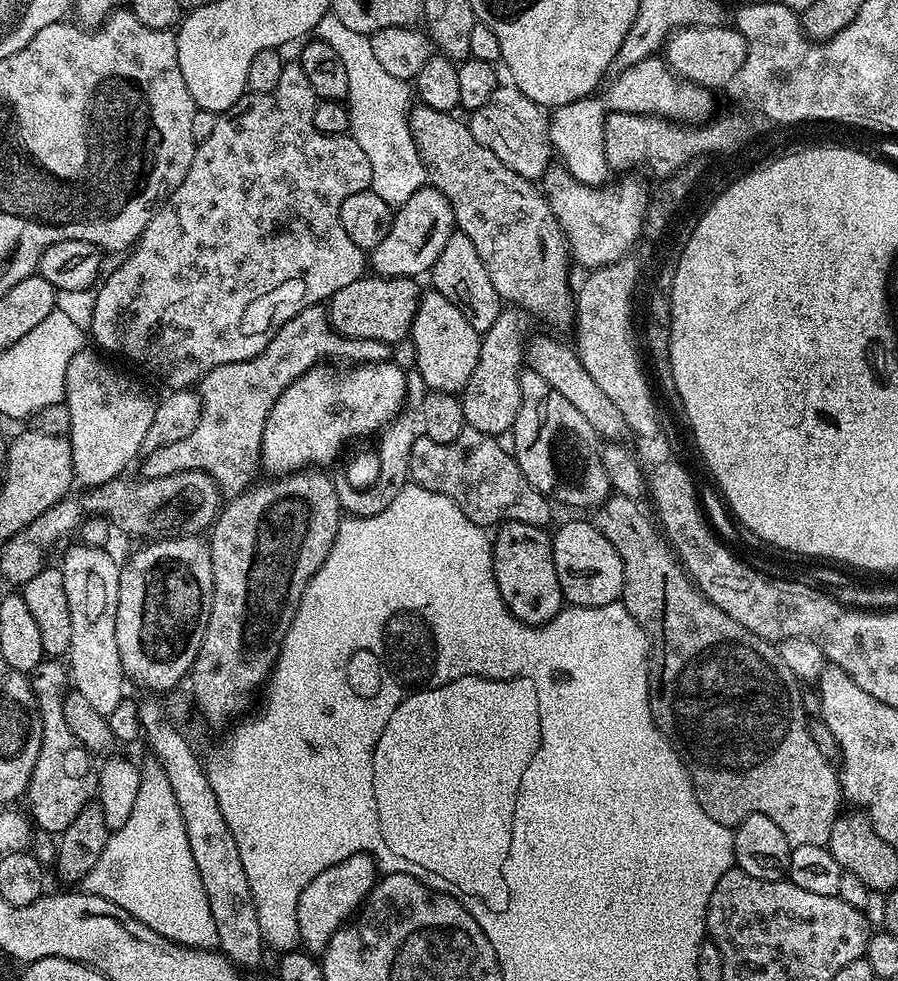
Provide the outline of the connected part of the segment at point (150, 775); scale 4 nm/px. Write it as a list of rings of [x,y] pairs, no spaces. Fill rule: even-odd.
[[[150,760],[150,763],[141,767],[138,795],[133,809],[130,810],[129,819],[122,829],[109,833],[98,861],[94,862],[93,869],[88,870],[82,879],[77,881],[76,888],[82,893],[106,898],[107,901],[122,906],[134,919],[172,943],[201,950],[210,950],[218,946],[209,899],[206,898],[202,878],[199,877],[194,856],[190,851],[186,826],[182,822],[181,811],[178,809],[173,791],[170,790],[165,772],[161,770],[157,761]]]

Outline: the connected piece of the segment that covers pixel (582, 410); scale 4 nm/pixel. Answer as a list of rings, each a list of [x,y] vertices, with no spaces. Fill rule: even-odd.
[[[540,336],[533,344],[531,341],[527,345],[526,364],[542,374],[542,378],[546,378],[546,382],[550,382],[550,386],[554,386],[554,390],[558,390],[558,394],[562,394],[562,398],[566,398],[566,402],[570,402],[570,406],[574,406],[574,410],[578,410],[578,414],[582,414],[582,418],[590,422],[590,426],[594,426],[601,441],[620,442],[625,439],[624,435],[629,435],[630,429],[626,418],[622,418],[622,410],[618,410],[613,400],[602,394],[598,382],[594,382],[594,378],[586,374],[586,366],[582,366],[582,362],[576,357],[575,347],[568,345],[567,348],[560,340]]]

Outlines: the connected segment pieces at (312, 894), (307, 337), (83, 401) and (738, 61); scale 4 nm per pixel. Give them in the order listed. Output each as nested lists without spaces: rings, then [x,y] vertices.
[[[363,854],[346,858],[330,866],[330,870],[322,870],[322,874],[318,874],[318,878],[314,878],[314,882],[310,882],[310,886],[306,886],[306,890],[302,890],[302,894],[296,900],[296,934],[299,943],[309,953],[322,954],[332,935],[343,928],[349,917],[368,899],[377,879],[378,869],[375,860]]]
[[[315,304],[290,318],[276,331],[274,338],[254,358],[218,366],[198,382],[200,417],[194,434],[174,442],[139,461],[139,475],[145,480],[162,478],[179,472],[204,472],[218,485],[225,497],[247,492],[253,483],[252,475],[260,468],[262,434],[266,418],[274,410],[274,402],[302,374],[327,361],[328,355],[337,356],[349,365],[382,364],[393,359],[393,345],[373,340],[351,340],[333,332],[328,313]]]
[[[82,350],[70,358],[63,399],[70,410],[67,437],[72,442],[72,475],[84,483],[85,489],[117,479],[123,473],[120,471],[140,456],[142,438],[146,438],[156,413],[154,400],[144,393],[138,381],[111,368],[99,351],[88,351]]]
[[[734,26],[688,27],[675,31],[666,41],[666,59],[668,67],[677,76],[683,76],[692,84],[701,88],[717,90],[723,84],[737,79],[742,70],[742,62],[746,62],[746,38]]]

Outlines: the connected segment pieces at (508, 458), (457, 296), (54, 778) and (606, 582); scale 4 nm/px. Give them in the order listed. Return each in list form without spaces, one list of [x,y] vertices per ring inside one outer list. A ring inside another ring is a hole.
[[[465,426],[458,438],[445,444],[417,435],[414,446],[410,446],[408,475],[411,483],[451,498],[470,522],[485,530],[491,529],[491,524],[499,526],[510,520],[547,529],[552,520],[553,505],[549,497],[530,486],[516,457],[506,454],[498,446],[496,437],[482,434],[482,430]]]
[[[453,231],[452,237],[442,246],[442,254],[438,254],[438,262],[434,262],[430,273],[431,287],[440,292],[466,317],[466,322],[474,326],[474,330],[483,333],[494,326],[498,314],[502,310],[502,301],[498,290],[494,290],[494,282],[490,282],[490,274],[486,274],[486,266],[482,266],[482,258],[478,258],[478,250],[474,250],[474,242],[466,238],[466,234]]]
[[[46,658],[40,663],[35,670],[30,673],[32,689],[36,695],[36,705],[40,711],[40,721],[42,722],[42,750],[38,750],[38,762],[34,762],[34,774],[28,783],[28,791],[26,793],[26,801],[28,800],[28,808],[30,820],[37,829],[39,827],[44,834],[59,834],[66,830],[66,826],[70,826],[70,822],[74,822],[74,818],[78,818],[78,814],[82,814],[82,810],[88,804],[93,803],[94,797],[98,792],[98,776],[88,765],[90,753],[83,744],[77,742],[74,734],[70,730],[70,726],[66,724],[66,714],[62,714],[62,706],[64,705],[64,694],[70,684],[70,673],[63,663],[56,658]]]
[[[568,520],[556,536],[551,537],[554,554],[554,570],[558,570],[558,582],[569,605],[578,608],[593,608],[617,603],[624,594],[624,567],[618,550],[606,542],[596,529],[595,523],[584,520]]]

